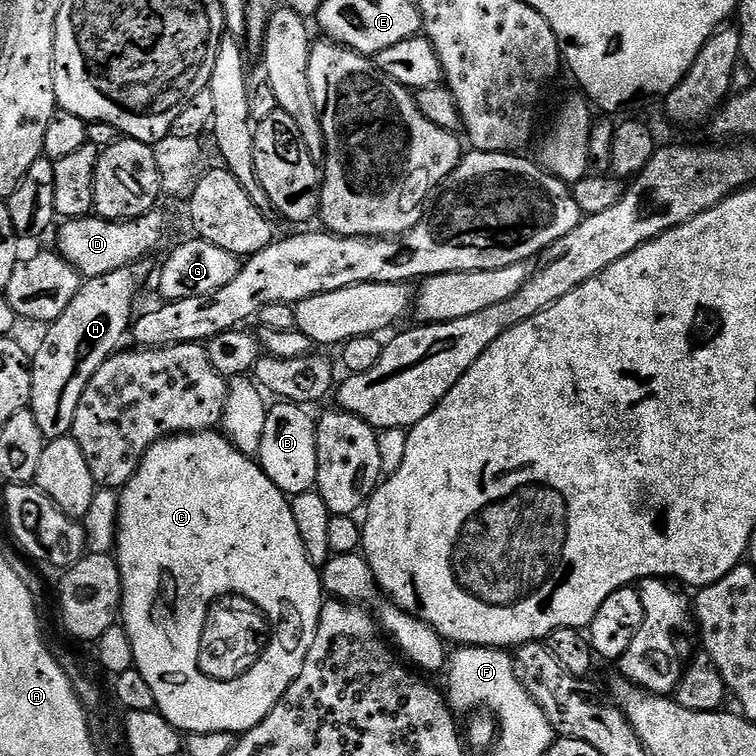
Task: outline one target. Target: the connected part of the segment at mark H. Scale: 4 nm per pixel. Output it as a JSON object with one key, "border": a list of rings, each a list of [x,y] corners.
{"border":[[[145,258],[136,264],[122,266],[122,270],[110,270],[110,274],[87,277],[81,283],[78,294],[74,294],[70,306],[66,306],[66,310],[62,310],[62,314],[58,314],[58,318],[48,325],[48,333],[41,349],[30,360],[32,365],[30,407],[34,418],[38,418],[38,427],[41,428],[45,441],[57,440],[71,433],[74,426],[74,410],[78,410],[78,402],[82,402],[82,390],[86,390],[90,378],[94,378],[98,366],[102,366],[102,362],[110,359],[123,345],[120,343],[129,335],[134,323],[132,307],[136,304],[136,295],[139,294],[140,287],[154,276],[152,262],[151,259]]]}

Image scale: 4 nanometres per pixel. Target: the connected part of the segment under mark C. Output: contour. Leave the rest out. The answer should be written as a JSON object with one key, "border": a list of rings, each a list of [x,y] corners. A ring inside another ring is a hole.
{"border":[[[216,430],[206,432],[186,432],[178,436],[167,436],[160,440],[142,458],[135,474],[118,492],[116,509],[116,543],[114,545],[116,565],[120,568],[120,607],[122,626],[130,634],[130,646],[134,646],[134,667],[146,678],[150,690],[154,690],[155,711],[161,712],[167,720],[181,733],[193,732],[235,732],[243,734],[250,731],[290,690],[294,678],[302,674],[302,662],[306,662],[306,654],[310,650],[310,642],[314,642],[314,634],[318,630],[318,618],[326,599],[321,569],[314,567],[310,558],[306,558],[306,546],[302,546],[302,534],[298,534],[298,526],[294,523],[292,501],[285,496],[274,482],[270,482],[267,474],[261,470],[253,457],[242,454],[229,441],[227,436]],[[219,592],[248,592],[252,600],[260,600],[267,612],[272,612],[272,620],[276,620],[276,644],[268,648],[268,656],[264,656],[264,664],[256,664],[252,668],[252,676],[244,676],[244,680],[236,680],[236,684],[208,684],[200,672],[196,672],[196,640],[200,640],[200,624],[204,617],[204,607],[212,596]]]}

